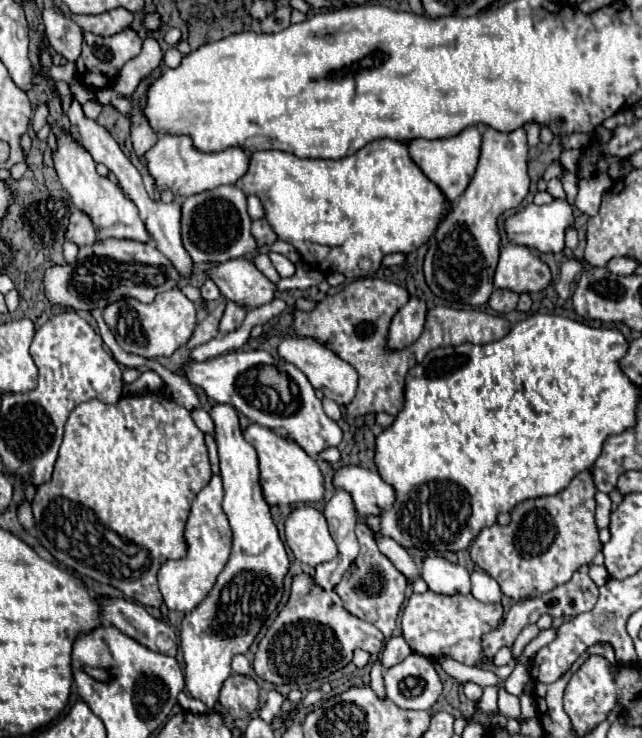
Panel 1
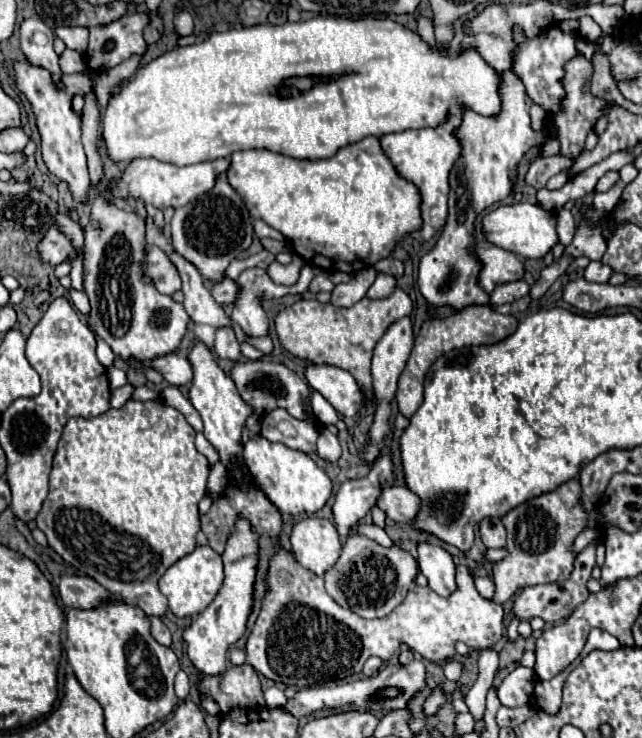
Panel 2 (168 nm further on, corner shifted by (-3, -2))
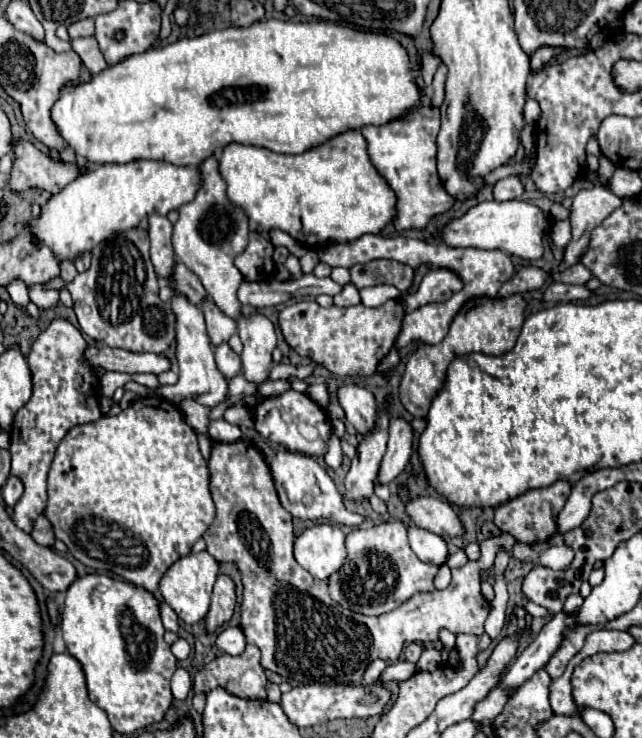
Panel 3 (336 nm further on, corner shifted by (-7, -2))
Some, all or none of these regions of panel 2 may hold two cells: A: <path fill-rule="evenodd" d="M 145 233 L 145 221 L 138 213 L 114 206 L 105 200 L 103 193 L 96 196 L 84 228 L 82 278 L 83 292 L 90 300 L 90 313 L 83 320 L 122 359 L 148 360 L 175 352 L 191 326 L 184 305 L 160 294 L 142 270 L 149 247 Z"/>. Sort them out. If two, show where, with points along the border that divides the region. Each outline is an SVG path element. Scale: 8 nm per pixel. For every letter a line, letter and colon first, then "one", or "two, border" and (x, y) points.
A: one

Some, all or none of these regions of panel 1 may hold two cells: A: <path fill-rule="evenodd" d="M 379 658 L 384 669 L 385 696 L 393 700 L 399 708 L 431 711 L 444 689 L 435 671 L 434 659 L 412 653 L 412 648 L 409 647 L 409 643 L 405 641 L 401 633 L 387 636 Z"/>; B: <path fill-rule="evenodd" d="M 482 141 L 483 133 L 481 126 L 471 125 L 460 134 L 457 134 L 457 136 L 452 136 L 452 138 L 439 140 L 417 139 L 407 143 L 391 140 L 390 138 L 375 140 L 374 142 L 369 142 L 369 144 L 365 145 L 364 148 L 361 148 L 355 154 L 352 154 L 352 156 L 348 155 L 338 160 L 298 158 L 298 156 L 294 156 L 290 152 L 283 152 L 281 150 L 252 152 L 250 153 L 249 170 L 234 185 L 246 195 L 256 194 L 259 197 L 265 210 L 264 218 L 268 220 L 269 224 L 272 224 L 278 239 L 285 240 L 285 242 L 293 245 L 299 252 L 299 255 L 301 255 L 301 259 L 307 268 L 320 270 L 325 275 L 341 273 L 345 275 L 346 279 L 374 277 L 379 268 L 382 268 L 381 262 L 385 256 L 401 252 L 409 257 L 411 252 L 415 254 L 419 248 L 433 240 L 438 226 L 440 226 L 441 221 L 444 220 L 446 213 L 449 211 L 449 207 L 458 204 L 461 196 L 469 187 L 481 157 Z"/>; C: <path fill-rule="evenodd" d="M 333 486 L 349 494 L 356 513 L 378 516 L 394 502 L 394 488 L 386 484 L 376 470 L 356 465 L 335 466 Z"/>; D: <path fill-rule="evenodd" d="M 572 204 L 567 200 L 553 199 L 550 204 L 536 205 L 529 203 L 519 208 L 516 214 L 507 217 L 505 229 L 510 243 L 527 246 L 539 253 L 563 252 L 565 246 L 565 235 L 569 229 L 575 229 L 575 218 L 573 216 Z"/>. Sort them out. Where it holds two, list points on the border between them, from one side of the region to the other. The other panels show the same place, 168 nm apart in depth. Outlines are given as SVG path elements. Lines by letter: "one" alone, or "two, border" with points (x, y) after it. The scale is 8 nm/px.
A: two, border (412, 653), (398, 663), (384, 671)
B: two, border (406, 143), (408, 153), (414, 163), (441, 190), (451, 204)
C: one
D: one

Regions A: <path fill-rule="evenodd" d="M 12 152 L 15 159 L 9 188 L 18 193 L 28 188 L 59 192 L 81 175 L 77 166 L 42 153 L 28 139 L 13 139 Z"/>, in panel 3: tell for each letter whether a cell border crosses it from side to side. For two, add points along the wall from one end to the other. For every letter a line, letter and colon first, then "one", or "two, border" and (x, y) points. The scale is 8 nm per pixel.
A: one

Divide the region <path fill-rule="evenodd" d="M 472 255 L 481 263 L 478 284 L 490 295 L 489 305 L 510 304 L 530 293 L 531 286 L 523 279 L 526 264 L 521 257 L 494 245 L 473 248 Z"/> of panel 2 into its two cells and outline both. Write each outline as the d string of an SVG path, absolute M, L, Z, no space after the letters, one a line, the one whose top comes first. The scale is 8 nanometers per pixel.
M491 245L488 248L473 248L472 255L481 263L478 284L489 295L495 286L523 279L525 260L513 252Z
M524 279L514 280L495 286L490 293L489 305L502 306L513 303L530 293L531 286Z

